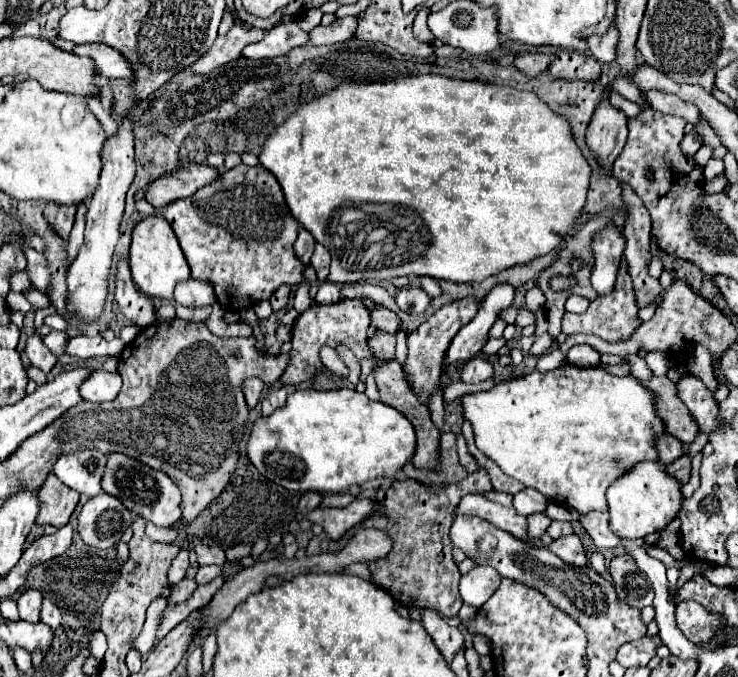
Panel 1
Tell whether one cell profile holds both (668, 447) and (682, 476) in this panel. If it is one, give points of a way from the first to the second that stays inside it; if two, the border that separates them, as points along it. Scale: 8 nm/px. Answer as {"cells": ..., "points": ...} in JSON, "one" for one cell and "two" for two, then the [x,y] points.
{"cells":"two","points":[[663,466],[669,465],[670,463],[676,462],[678,461],[678,459],[681,459],[681,456],[685,455],[684,445]]}

